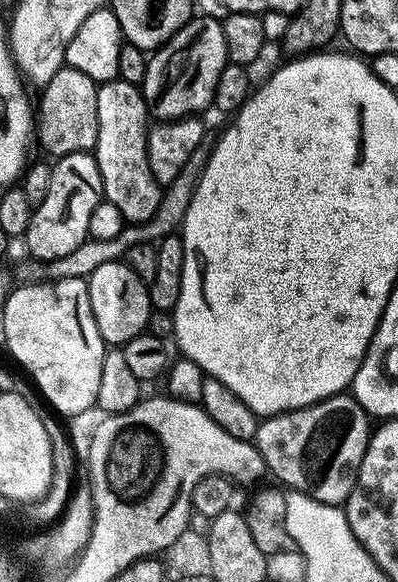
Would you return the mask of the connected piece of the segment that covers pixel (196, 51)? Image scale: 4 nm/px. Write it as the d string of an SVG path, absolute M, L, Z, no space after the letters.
M194 16L168 42L152 51L147 76L140 88L154 119L197 116L212 103L215 84L219 84L219 72L223 72L227 65L227 44L223 40L221 24L220 18Z

